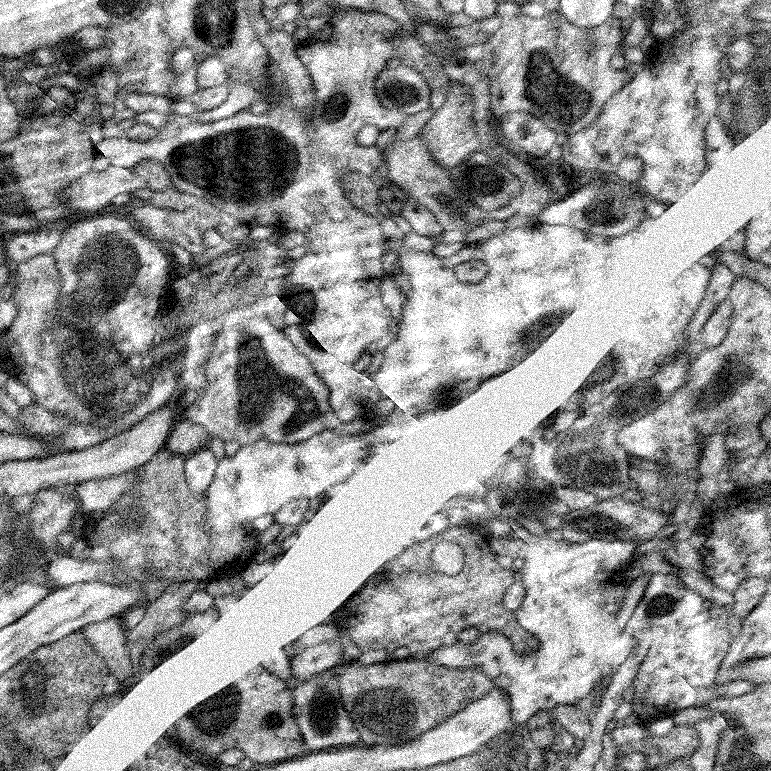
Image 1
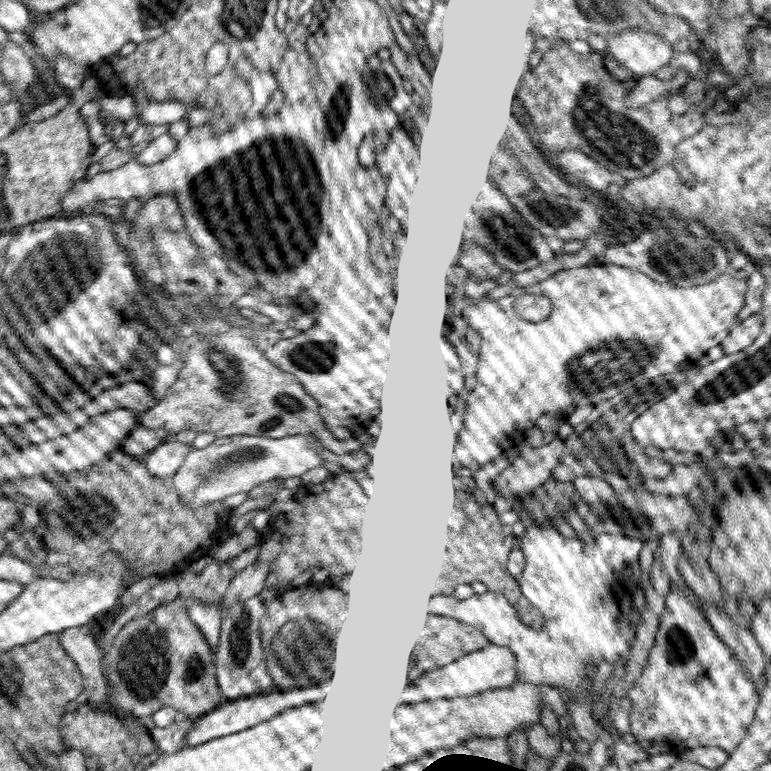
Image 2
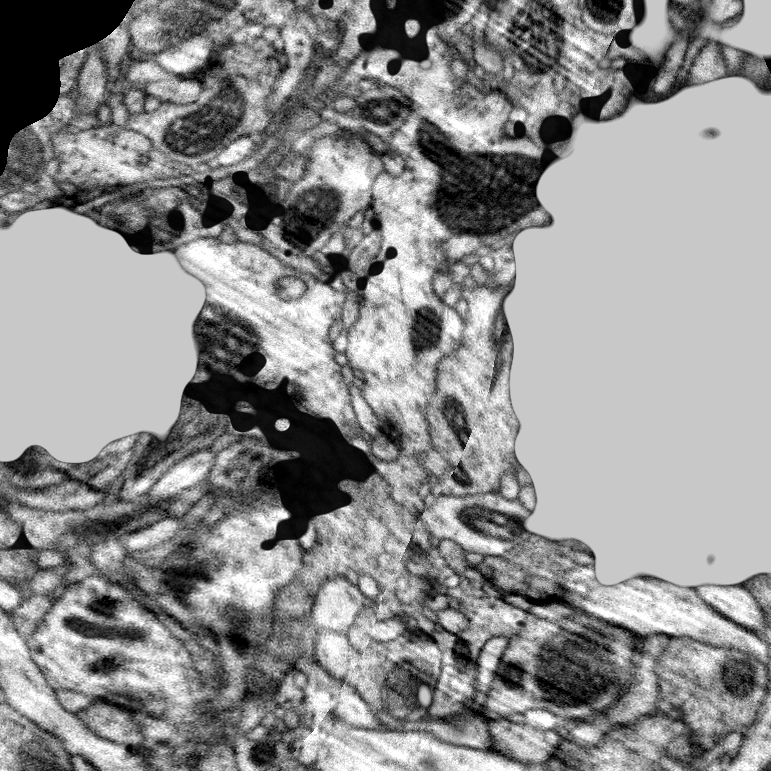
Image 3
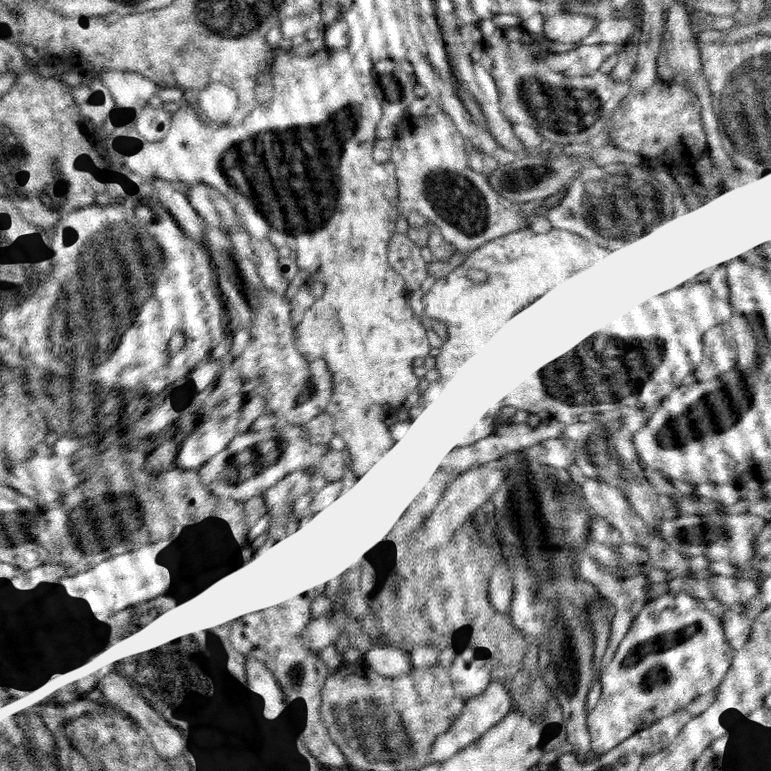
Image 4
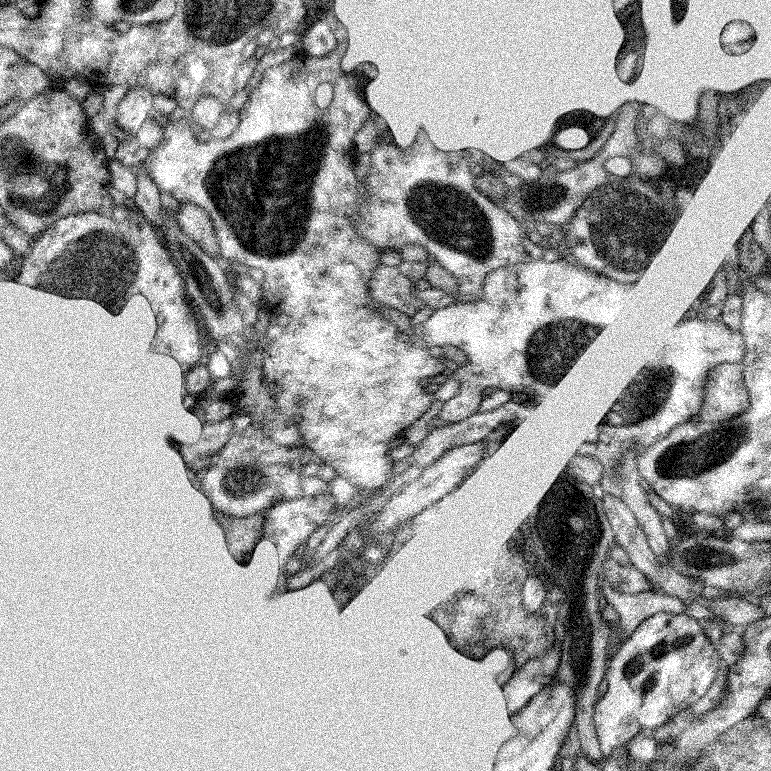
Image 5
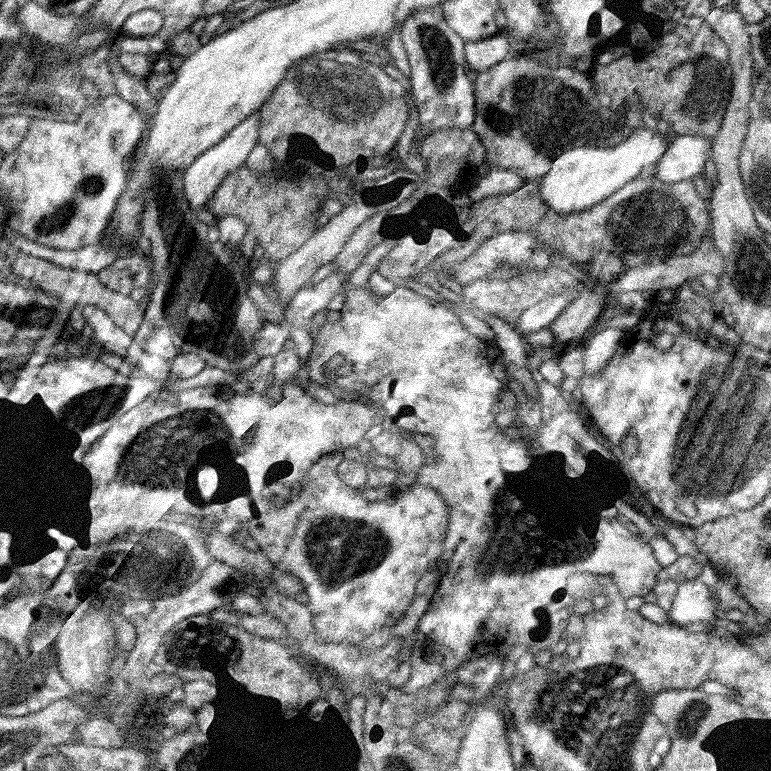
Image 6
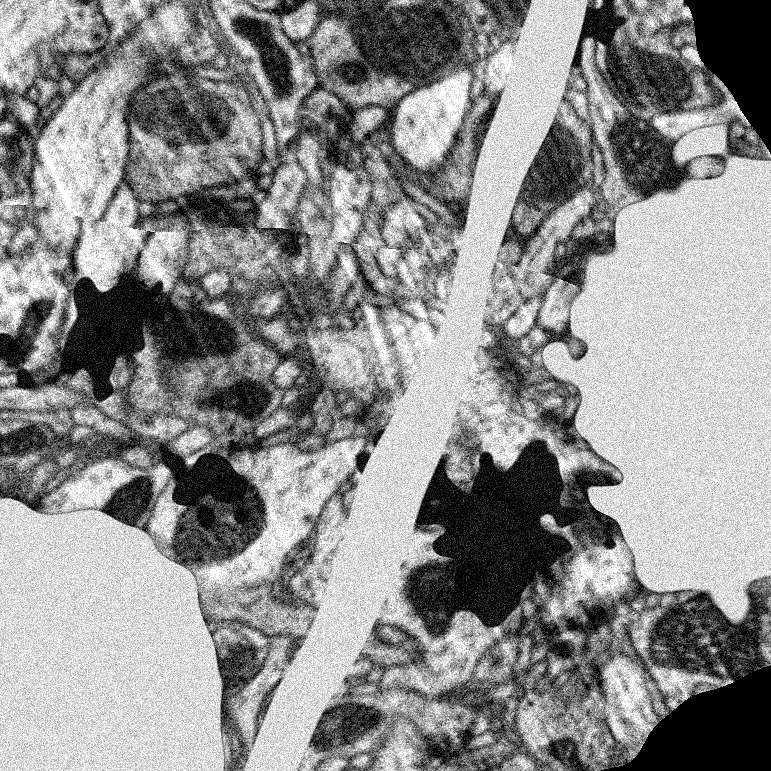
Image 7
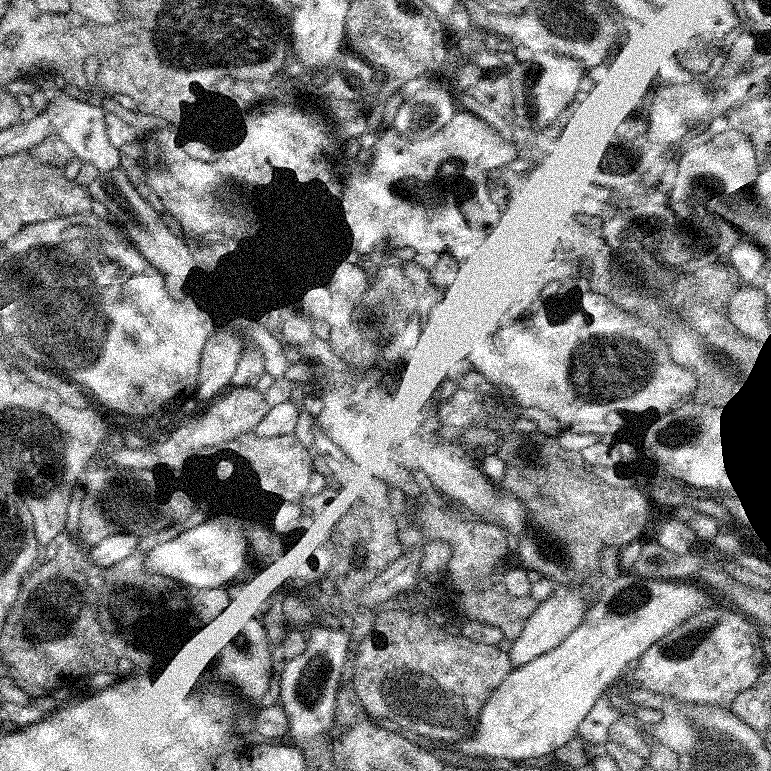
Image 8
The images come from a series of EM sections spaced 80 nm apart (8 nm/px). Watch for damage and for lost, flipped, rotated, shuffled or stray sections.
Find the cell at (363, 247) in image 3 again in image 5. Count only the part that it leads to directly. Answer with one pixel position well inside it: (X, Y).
(390, 289)

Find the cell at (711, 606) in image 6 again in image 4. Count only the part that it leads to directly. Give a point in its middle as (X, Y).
(128, 92)

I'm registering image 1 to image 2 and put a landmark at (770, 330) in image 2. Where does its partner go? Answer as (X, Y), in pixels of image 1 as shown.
(739, 325)

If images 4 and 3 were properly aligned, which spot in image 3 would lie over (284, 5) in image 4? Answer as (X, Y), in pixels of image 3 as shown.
(505, 45)

